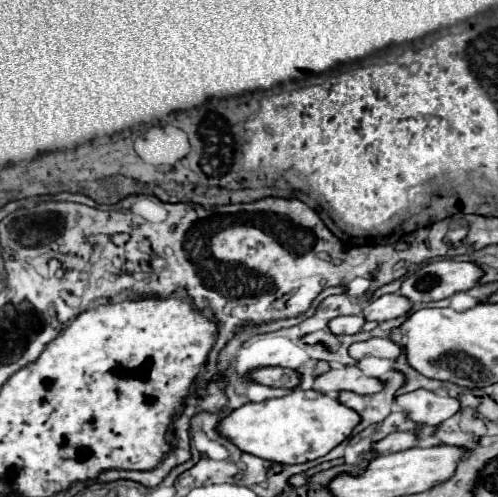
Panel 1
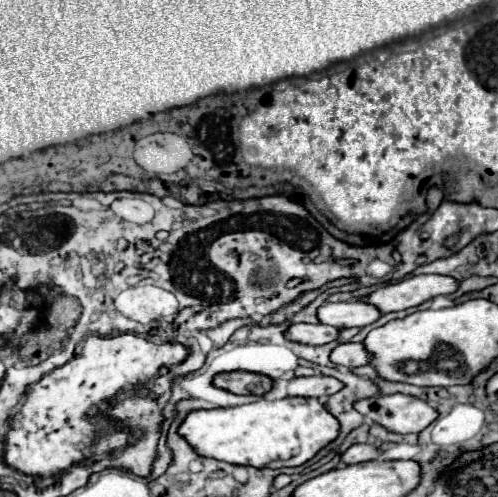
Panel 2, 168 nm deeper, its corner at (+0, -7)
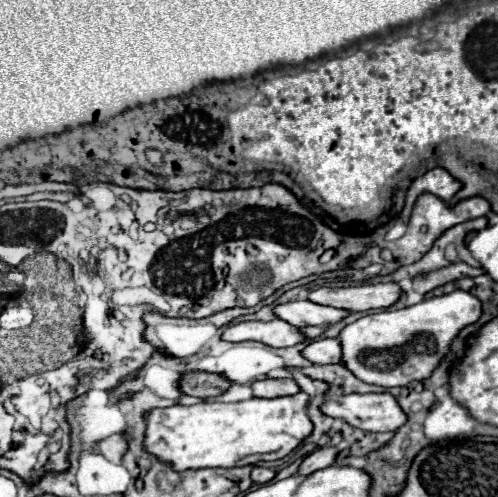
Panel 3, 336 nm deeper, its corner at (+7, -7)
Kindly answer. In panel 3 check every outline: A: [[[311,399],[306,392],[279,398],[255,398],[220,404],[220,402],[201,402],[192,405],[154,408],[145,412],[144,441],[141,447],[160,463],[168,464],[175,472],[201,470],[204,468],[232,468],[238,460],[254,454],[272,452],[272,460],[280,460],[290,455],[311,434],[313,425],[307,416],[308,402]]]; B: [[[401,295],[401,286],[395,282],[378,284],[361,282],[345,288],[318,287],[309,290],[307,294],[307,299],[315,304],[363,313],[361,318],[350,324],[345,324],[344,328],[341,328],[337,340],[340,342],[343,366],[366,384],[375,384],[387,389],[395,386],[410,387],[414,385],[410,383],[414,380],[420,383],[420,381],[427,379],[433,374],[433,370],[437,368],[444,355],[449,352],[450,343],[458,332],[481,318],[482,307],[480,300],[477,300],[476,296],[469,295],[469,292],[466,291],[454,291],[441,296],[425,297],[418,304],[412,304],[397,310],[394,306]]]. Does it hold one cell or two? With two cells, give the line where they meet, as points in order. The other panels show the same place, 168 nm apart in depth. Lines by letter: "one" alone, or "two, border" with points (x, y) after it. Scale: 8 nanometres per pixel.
A: one
B: two, border (394, 307), (367, 311), (363, 314)

